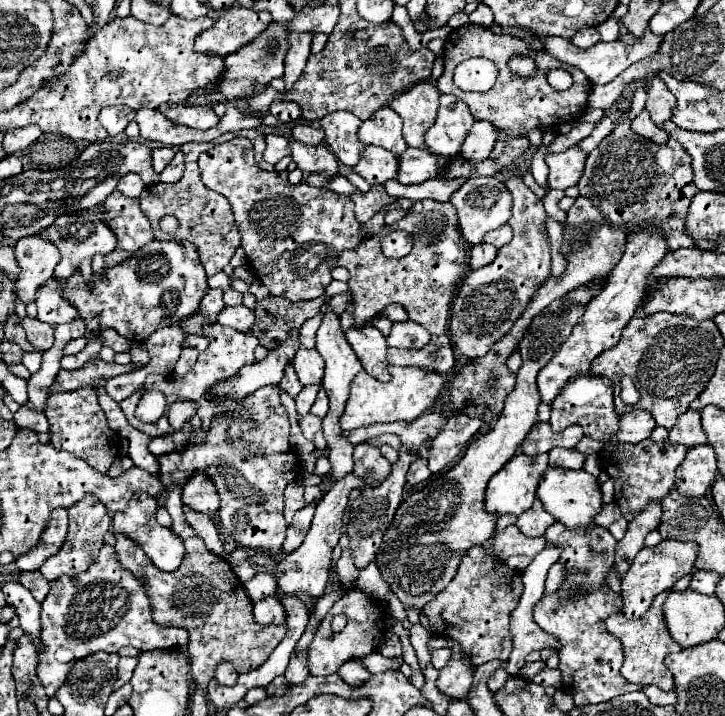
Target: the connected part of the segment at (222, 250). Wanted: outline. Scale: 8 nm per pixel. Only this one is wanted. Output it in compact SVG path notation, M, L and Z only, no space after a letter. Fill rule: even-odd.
M216 140L206 142L206 144L198 144L198 142L184 144L182 150L186 154L186 168L184 168L184 176L180 178L180 182L152 184L140 196L140 208L146 214L146 218L150 220L150 224L152 224L154 238L156 240L174 240L174 242L192 242L196 246L196 250L198 250L200 264L204 266L208 276L220 272L230 262L236 248L240 246L240 234L238 234L238 228L234 224L234 216L232 216L228 200L222 194L206 188L202 184L202 180L200 180L200 170L198 170L198 164L196 164L198 154L210 150L214 144L216 144ZM164 214L172 214L172 216L176 216L180 220L180 228L172 236L164 234L160 230L160 226L158 226L158 220Z

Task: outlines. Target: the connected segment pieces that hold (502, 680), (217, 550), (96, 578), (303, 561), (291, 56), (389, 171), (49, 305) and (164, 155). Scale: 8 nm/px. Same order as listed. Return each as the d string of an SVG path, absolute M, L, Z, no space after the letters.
M498 668L498 670L490 676L490 680L488 680L488 688L490 688L492 692L496 692L496 690L500 690L500 688L506 684L506 680L508 680L508 672L506 672L504 668Z
M184 504L184 516L186 516L186 522L198 532L198 536L204 540L206 548L218 556L224 556L224 548L222 548L222 542L220 542L220 536L218 536L218 530L216 526L212 524L212 518L206 516L204 512L194 512L190 508L186 508Z
M104 546L96 562L78 576L60 576L50 582L50 592L42 602L42 652L38 656L38 678L46 688L48 696L56 694L56 688L66 680L66 674L74 660L94 654L98 650L118 652L122 646L134 646L140 652L150 648L184 648L188 644L188 634L182 628L164 628L152 620L148 598L140 582L118 564L112 546Z
M354 472L346 474L344 478L340 478L338 482L334 482L334 486L324 494L324 498L318 502L316 506L316 514L312 518L312 526L302 542L302 546L298 550L294 550L292 554L288 554L276 570L276 578L278 578L278 586L284 594L288 596L298 596L298 594L308 594L314 600L324 596L324 588L328 584L328 572L332 566L332 550L338 544L338 538L342 534L340 524L342 524L342 514L344 508L348 504L348 494L354 488L364 488L370 482L370 476L354 476Z
M290 34L290 50L286 54L286 72L284 72L284 82L286 82L286 90L290 90L298 76L302 74L308 56L310 56L310 42L312 42L312 34Z
M368 146L362 152L360 162L354 166L354 172L368 180L368 184L384 184L386 180L398 176L398 156L390 150Z
M50 278L50 284L42 284L42 288L38 288L36 306L40 322L58 326L78 320L78 308L62 296L62 286L56 278Z
M154 148L152 150L152 166L156 172L162 172L166 164L174 158L174 148Z

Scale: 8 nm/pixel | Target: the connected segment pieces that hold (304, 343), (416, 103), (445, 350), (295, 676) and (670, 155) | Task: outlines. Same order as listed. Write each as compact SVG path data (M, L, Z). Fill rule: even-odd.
M322 314L306 320L306 324L302 324L300 328L300 348L314 348L314 338L316 338L316 330L322 322Z
M420 82L412 90L390 102L390 108L404 120L404 140L408 146L424 148L424 134L436 120L438 88L430 82Z
M446 334L432 336L430 344L420 350L388 348L388 362L394 366L418 366L434 368L440 374L446 374L454 366L454 352L450 338Z
M306 652L304 654L294 654L290 658L290 664L284 672L286 680L290 686L294 684L302 684L302 680L306 680L310 674L308 674L308 666L306 666Z
M646 78L638 80L638 88L632 98L630 113L616 124L616 128L588 154L586 170L578 180L580 194L586 196L610 222L612 228L626 228L626 234L640 230L642 226L658 226L662 232L668 252L678 248L698 248L686 232L686 216L692 196L698 192L692 180L690 156L688 152L670 136L666 144L654 144L630 128L630 117L635 117L645 109Z

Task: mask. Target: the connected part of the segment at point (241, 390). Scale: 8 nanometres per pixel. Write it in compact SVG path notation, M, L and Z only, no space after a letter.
M294 330L294 334L276 350L272 350L262 362L254 362L250 366L244 366L234 380L224 380L218 382L214 392L216 396L222 398L244 398L252 392L256 392L262 386L270 386L270 384L278 384L286 364L294 358L298 350L298 330Z

